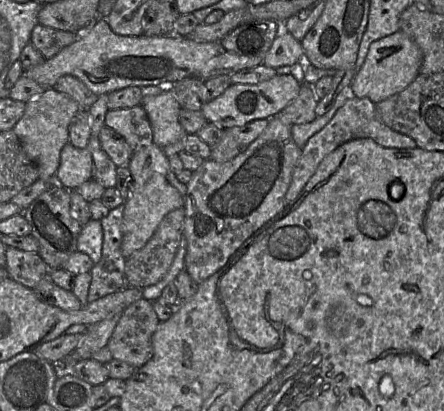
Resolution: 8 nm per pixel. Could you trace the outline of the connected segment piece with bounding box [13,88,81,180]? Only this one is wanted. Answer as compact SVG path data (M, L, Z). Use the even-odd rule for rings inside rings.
M45 88L39 96L26 103L24 114L13 131L28 157L37 166L39 179L54 180L60 165L61 150L69 143L69 125L79 109L75 100L54 88Z

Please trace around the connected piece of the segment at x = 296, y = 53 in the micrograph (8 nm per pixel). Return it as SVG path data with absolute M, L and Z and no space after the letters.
M282 30L274 39L263 63L276 69L297 62L304 62L304 50L301 43L290 32Z

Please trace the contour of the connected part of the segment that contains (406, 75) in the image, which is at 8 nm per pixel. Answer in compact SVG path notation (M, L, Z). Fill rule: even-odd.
M399 30L371 43L361 68L355 73L351 88L356 97L369 98L376 104L408 87L420 74L421 63L420 48Z

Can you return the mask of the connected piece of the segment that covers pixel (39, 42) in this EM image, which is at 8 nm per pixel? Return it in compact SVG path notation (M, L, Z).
M38 23L32 30L30 43L41 52L44 59L50 59L77 38L77 33L54 29Z

